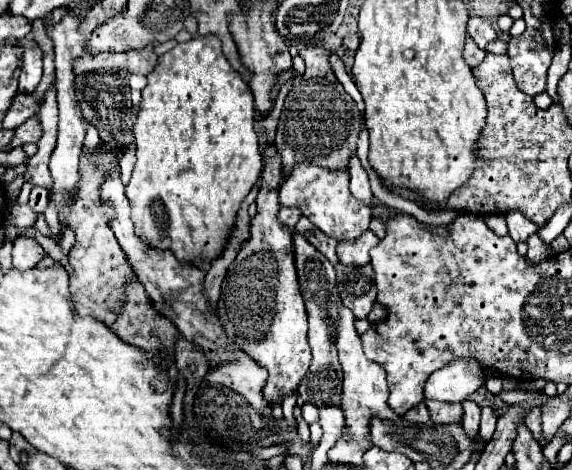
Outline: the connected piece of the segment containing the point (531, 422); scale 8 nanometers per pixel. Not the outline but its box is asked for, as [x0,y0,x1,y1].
[526,408,548,448]

